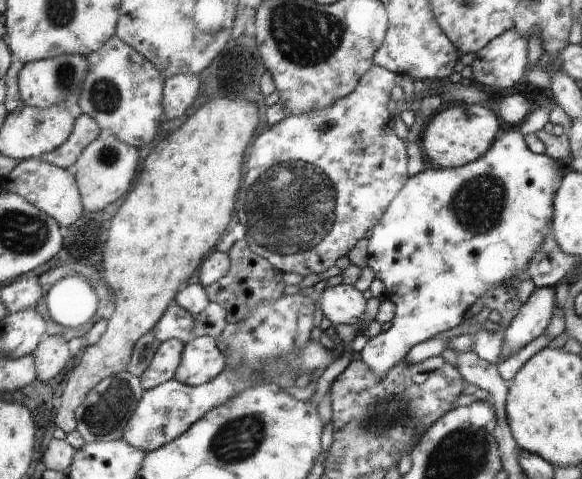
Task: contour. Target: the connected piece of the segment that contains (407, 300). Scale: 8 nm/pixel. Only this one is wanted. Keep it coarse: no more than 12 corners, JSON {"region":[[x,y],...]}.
{"region":[[505,127],[403,185],[367,239],[385,379],[525,277],[565,167]]}

